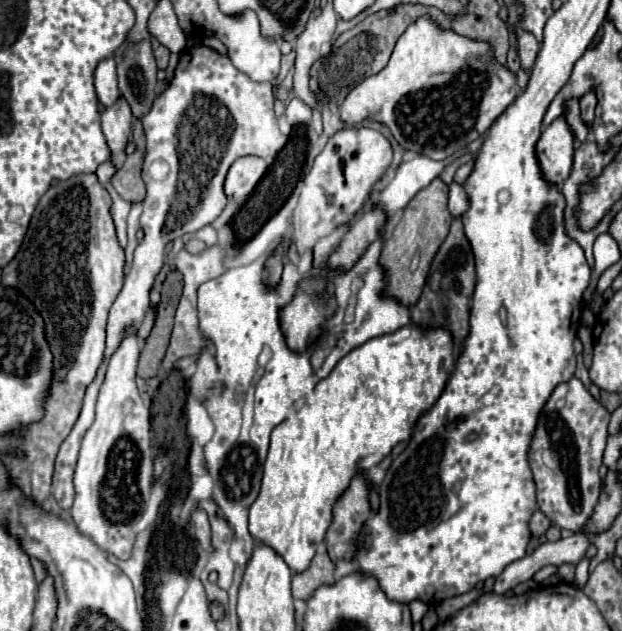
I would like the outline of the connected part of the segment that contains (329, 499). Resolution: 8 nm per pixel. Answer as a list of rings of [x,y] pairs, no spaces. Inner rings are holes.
[[[414,322],[392,334],[376,336],[344,356],[336,368],[316,384],[314,392],[294,404],[286,420],[272,430],[262,488],[250,506],[250,534],[256,542],[272,546],[292,572],[306,570],[316,554],[328,556],[324,534],[332,520],[332,504],[358,472],[368,472],[388,456],[398,442],[410,438],[416,420],[440,398],[454,364],[456,344],[452,334],[446,328],[420,328]]]

